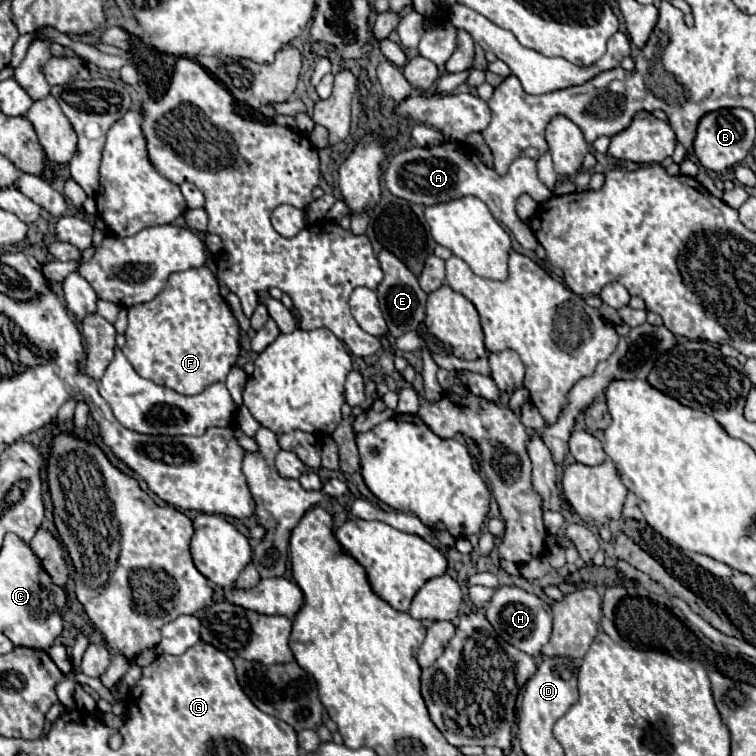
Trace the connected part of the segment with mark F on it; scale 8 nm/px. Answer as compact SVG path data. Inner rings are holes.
M198 267L174 273L166 287L148 303L128 309L128 329L124 333L126 345L122 353L138 375L158 385L170 387L180 395L198 395L218 381L226 381L230 369L240 355L240 327L232 315L226 299L218 291L216 273L210 267Z

